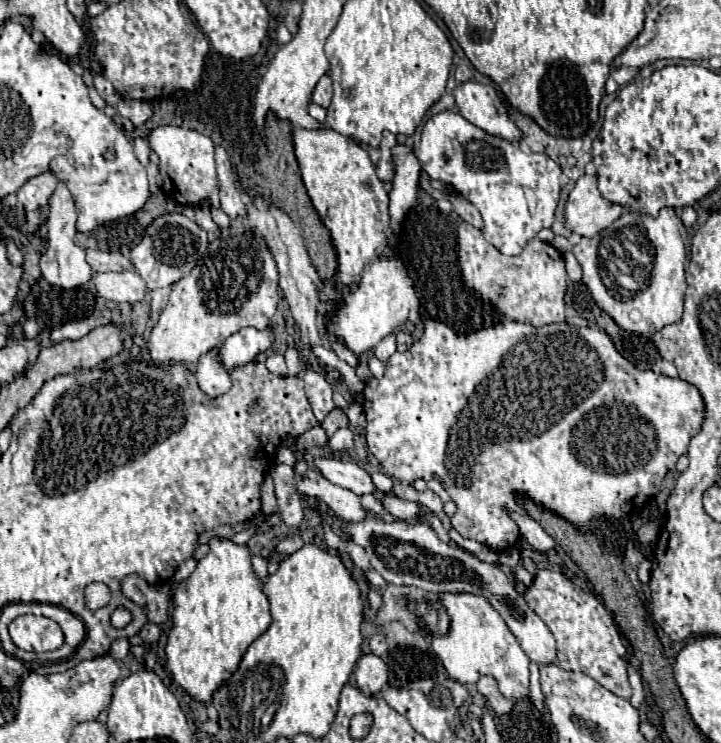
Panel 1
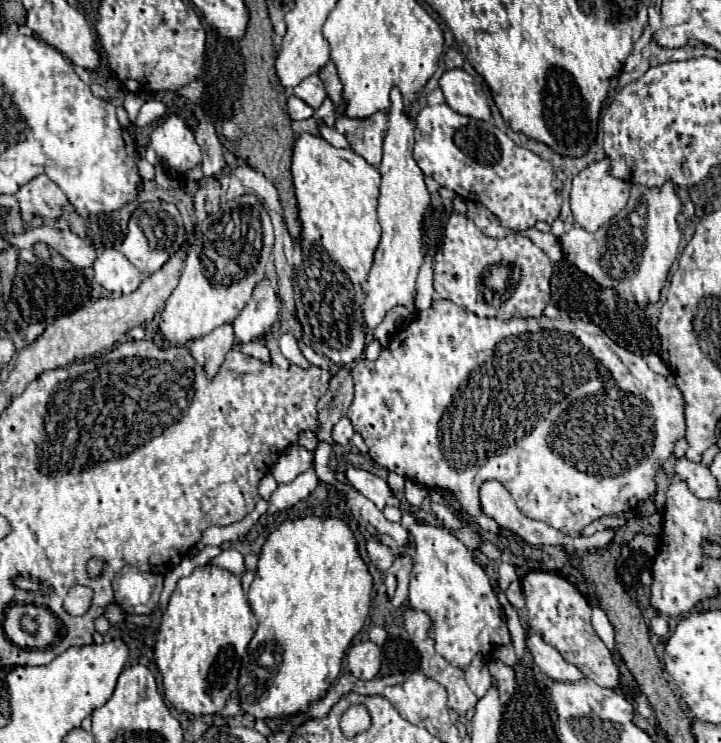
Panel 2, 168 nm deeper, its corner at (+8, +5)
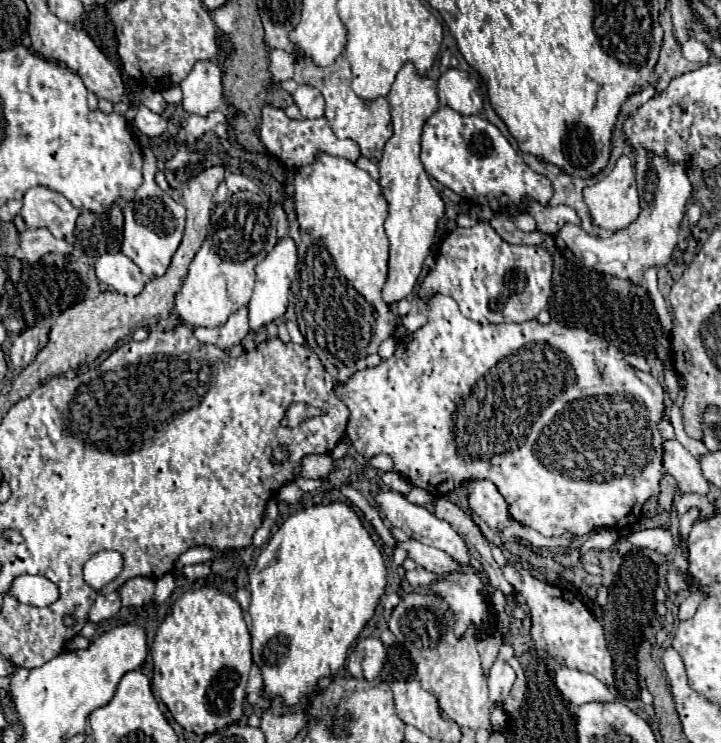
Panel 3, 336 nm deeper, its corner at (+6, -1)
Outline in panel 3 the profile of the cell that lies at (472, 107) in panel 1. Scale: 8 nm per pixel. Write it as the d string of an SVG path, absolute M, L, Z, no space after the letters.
M448 69L440 75L438 79L438 95L448 107L462 115L474 115L482 111L482 95L480 95L480 85L474 77L468 75L468 71L462 69Z

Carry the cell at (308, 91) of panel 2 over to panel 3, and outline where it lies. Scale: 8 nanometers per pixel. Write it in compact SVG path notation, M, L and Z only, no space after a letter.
M300 85L294 91L292 97L294 97L296 105L300 107L302 117L306 117L306 119L318 119L318 117L324 115L324 97L322 97L322 93L316 87Z

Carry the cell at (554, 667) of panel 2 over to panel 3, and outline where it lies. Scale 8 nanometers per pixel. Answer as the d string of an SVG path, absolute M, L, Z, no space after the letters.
M558 667L554 673L554 683L564 695L566 701L572 705L584 705L584 703L610 703L616 701L618 697L604 685L600 683L594 675L580 673L576 669L568 667Z

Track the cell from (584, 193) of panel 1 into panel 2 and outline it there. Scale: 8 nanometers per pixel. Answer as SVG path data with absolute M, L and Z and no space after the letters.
M608 159L590 163L572 181L570 209L572 209L574 221L580 227L584 227L586 231L596 231L598 227L602 227L606 221L610 221L616 213L620 213L626 207L630 185L626 181L620 181L620 179L608 175L608 167L610 167L610 161Z

